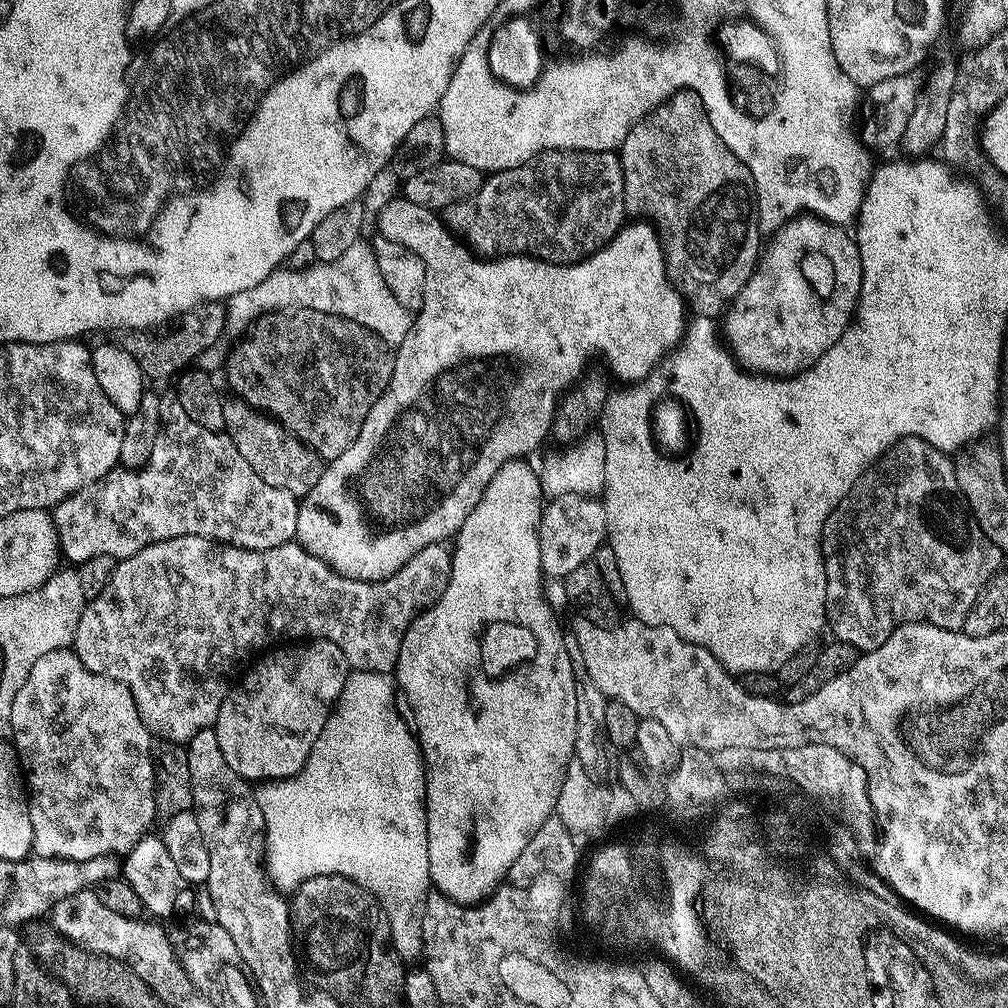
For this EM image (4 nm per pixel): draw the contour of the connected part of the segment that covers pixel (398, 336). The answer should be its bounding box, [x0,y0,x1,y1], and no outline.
[226,238,413,346]

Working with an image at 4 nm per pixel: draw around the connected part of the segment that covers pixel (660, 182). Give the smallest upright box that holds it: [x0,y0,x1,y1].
[618,91,762,318]

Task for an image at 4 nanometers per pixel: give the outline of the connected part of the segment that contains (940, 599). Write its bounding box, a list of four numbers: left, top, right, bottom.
[820,442,998,653]

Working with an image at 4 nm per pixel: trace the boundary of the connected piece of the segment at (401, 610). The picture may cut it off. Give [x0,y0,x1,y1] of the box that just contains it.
[71,536,452,744]

